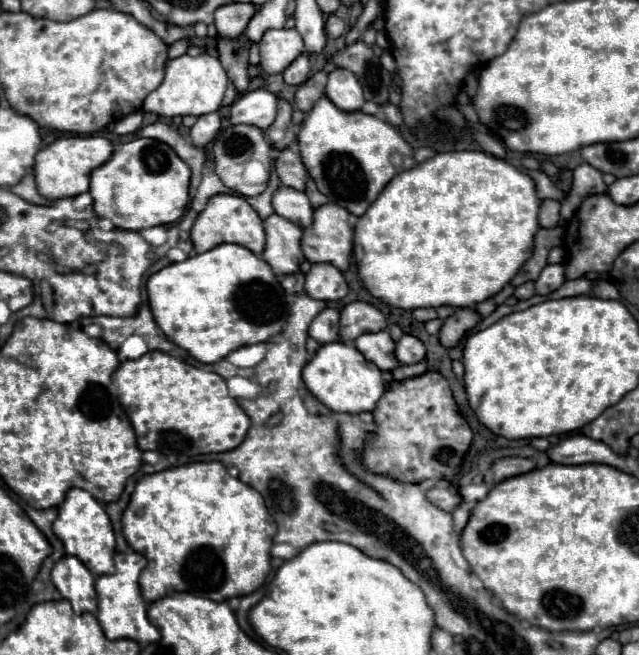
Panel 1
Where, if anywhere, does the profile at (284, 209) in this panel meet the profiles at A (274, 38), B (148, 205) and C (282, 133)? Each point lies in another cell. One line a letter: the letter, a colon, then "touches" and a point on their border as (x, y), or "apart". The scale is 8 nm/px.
A: apart
B: apart
C: apart

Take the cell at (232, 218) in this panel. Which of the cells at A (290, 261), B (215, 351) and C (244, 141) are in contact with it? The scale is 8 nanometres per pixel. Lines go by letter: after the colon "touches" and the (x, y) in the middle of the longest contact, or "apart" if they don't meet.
A: touches (265, 238)
B: touches (231, 243)
C: touches (238, 194)

